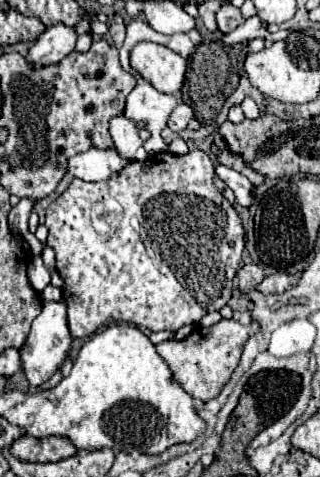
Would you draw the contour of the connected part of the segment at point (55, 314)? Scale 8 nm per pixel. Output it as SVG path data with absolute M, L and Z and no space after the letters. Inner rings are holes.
M63 301L45 303L39 317L35 317L35 321L33 321L33 329L29 331L27 343L19 349L23 371L25 371L25 377L31 383L31 387L39 387L53 373L57 373L61 369L61 363L69 357L71 341L73 341L73 337L71 337L69 325L67 325L67 307L65 307L65 303Z

